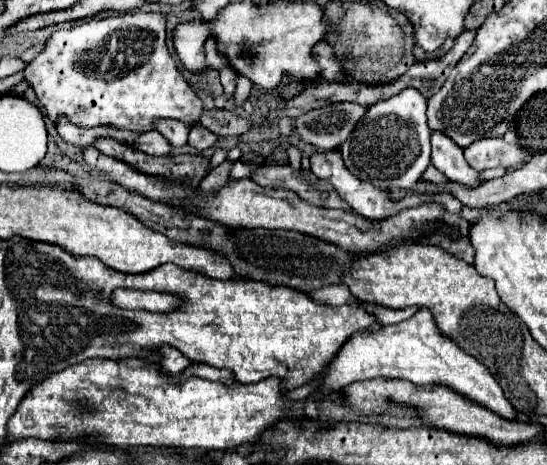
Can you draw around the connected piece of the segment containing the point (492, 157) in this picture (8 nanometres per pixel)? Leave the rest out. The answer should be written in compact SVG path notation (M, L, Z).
M484 138L464 148L464 158L474 170L486 168L516 168L524 164L526 152L514 144L506 144L502 138Z

